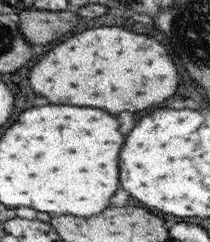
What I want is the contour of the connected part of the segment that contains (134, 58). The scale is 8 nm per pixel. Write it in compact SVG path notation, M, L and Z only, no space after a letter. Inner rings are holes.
M97 27L87 29L63 43L59 43L53 51L49 51L29 73L29 81L35 93L47 97L53 105L77 103L77 107L99 107L107 113L121 113L121 111L143 111L151 105L159 105L169 99L181 79L179 71L169 57L167 49L157 43L157 39L131 33L121 27Z

